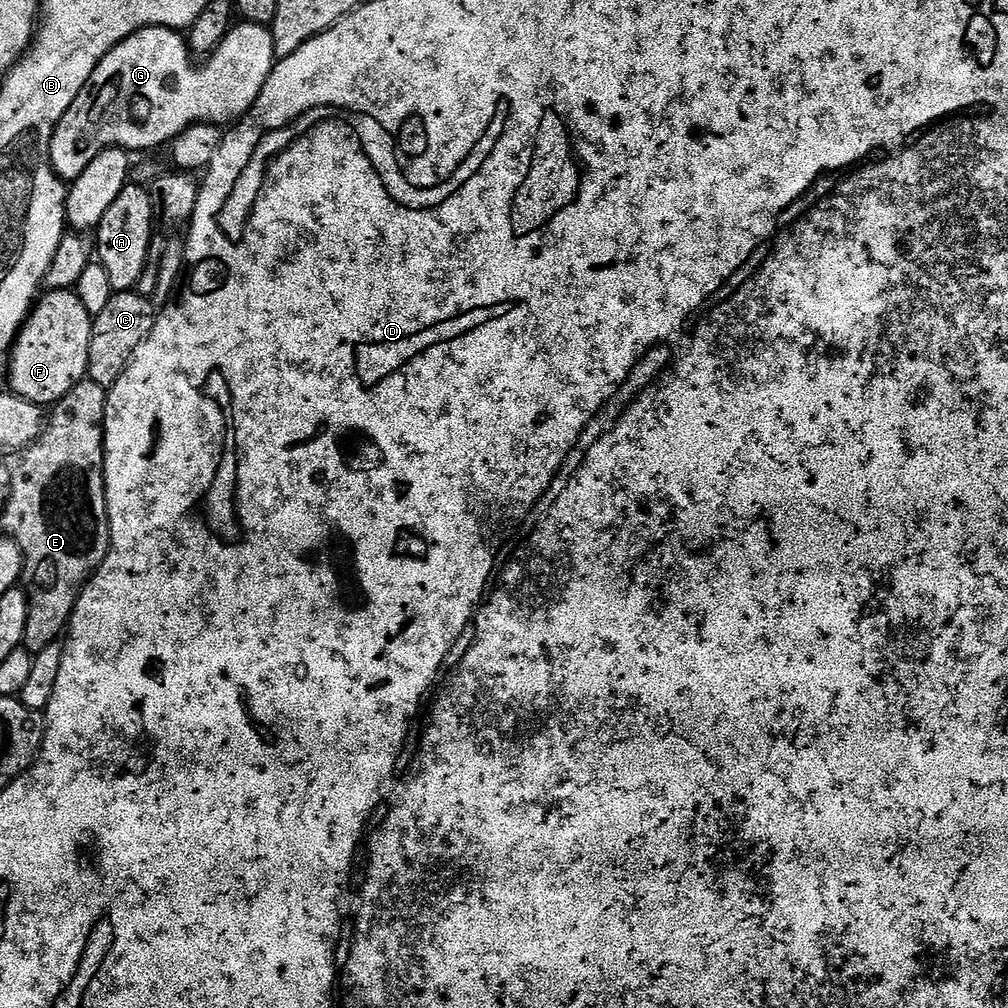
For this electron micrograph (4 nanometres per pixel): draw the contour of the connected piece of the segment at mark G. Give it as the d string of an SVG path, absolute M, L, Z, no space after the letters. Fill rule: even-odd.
M240 22L232 26L220 45L201 63L204 65L200 69L192 68L194 56L189 51L187 39L177 29L143 28L105 54L78 98L74 98L70 110L66 110L56 123L50 142L52 169L61 180L71 182L107 148L123 148L135 153L159 144L171 145L177 136L196 124L231 125L256 105L258 94L262 94L262 86L266 86L266 78L270 78L277 59L271 27L262 24Z

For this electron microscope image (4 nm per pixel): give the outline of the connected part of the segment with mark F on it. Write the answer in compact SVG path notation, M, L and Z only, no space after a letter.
M67 288L45 291L35 301L12 341L7 357L7 387L17 396L41 406L54 405L70 394L77 382L88 375L93 319L75 291Z

